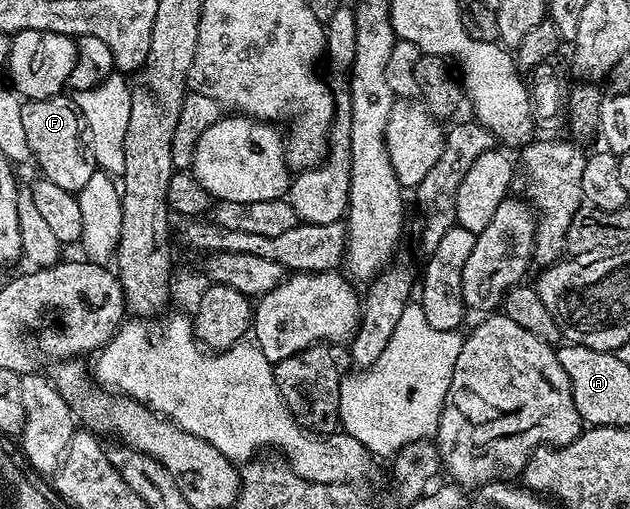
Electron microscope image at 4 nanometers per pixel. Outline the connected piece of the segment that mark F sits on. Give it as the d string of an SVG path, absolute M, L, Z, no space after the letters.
M64 93L49 99L29 99L21 111L32 158L35 165L40 166L39 174L54 181L54 185L61 189L78 193L98 167L91 158L86 157L86 135L74 99Z

